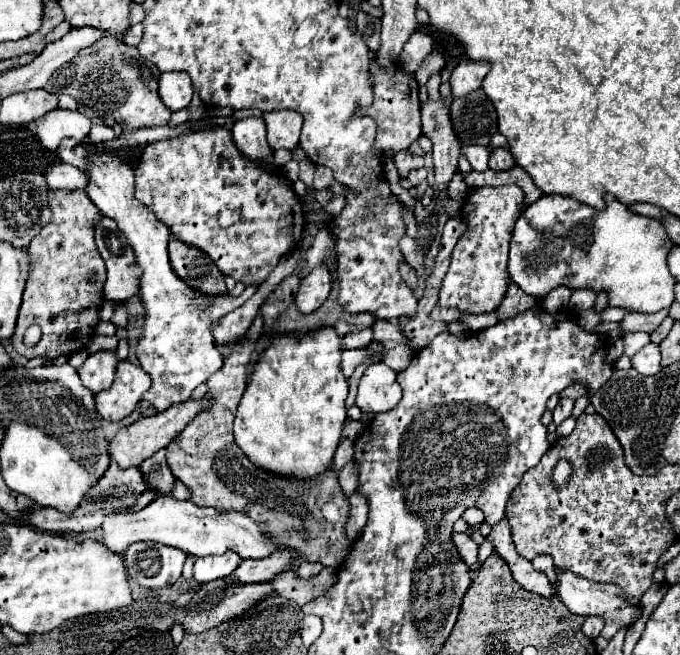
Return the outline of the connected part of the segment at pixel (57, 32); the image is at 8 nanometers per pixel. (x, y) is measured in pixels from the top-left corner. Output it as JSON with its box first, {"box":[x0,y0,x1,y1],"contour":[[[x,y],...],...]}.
{"box":[45,20,71,45],"contour":[[[64,20],[46,35],[45,45],[47,45],[47,43],[51,43],[51,41],[56,41],[57,39],[60,39],[70,29],[71,29],[71,25]]]}

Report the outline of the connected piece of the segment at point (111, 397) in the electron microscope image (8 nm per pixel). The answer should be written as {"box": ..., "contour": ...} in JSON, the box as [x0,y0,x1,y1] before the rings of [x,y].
{"box":[95,361,151,421],"contour":[[[121,361],[113,385],[107,391],[95,395],[97,413],[105,421],[121,421],[135,409],[149,387],[151,377],[143,373],[143,367],[139,363]]]}

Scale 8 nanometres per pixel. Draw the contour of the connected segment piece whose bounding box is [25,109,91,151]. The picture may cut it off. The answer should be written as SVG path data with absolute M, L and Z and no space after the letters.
M53 109L51 113L45 113L41 119L29 121L25 127L39 135L39 141L45 149L55 151L59 143L67 137L87 137L91 129L91 119L81 115L79 111Z

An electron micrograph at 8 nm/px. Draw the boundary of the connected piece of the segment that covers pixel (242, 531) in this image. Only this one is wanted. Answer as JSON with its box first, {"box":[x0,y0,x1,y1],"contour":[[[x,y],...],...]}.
{"box":[101,495,279,559],"contour":[[[171,495],[157,497],[137,513],[107,515],[101,525],[101,537],[101,543],[115,553],[123,553],[129,545],[137,541],[157,541],[177,547],[195,557],[223,555],[227,549],[233,549],[243,559],[261,559],[279,547],[269,537],[263,537],[263,533],[259,533],[259,527],[241,513],[219,513],[211,507],[199,507],[193,501],[177,501]]]}

